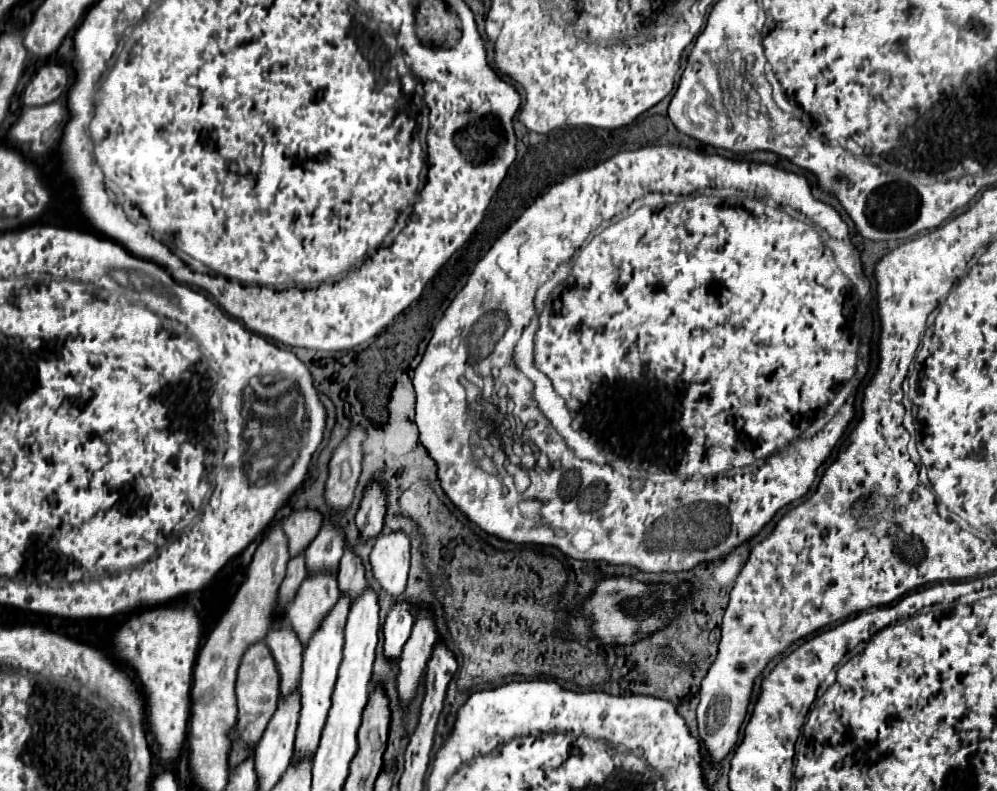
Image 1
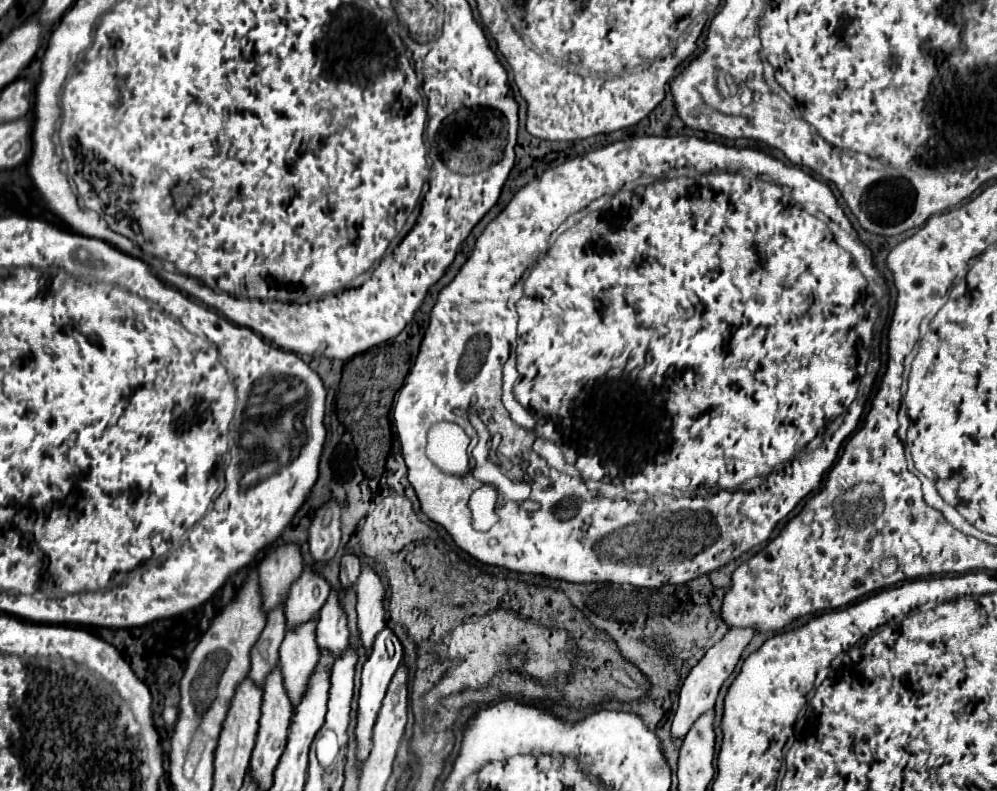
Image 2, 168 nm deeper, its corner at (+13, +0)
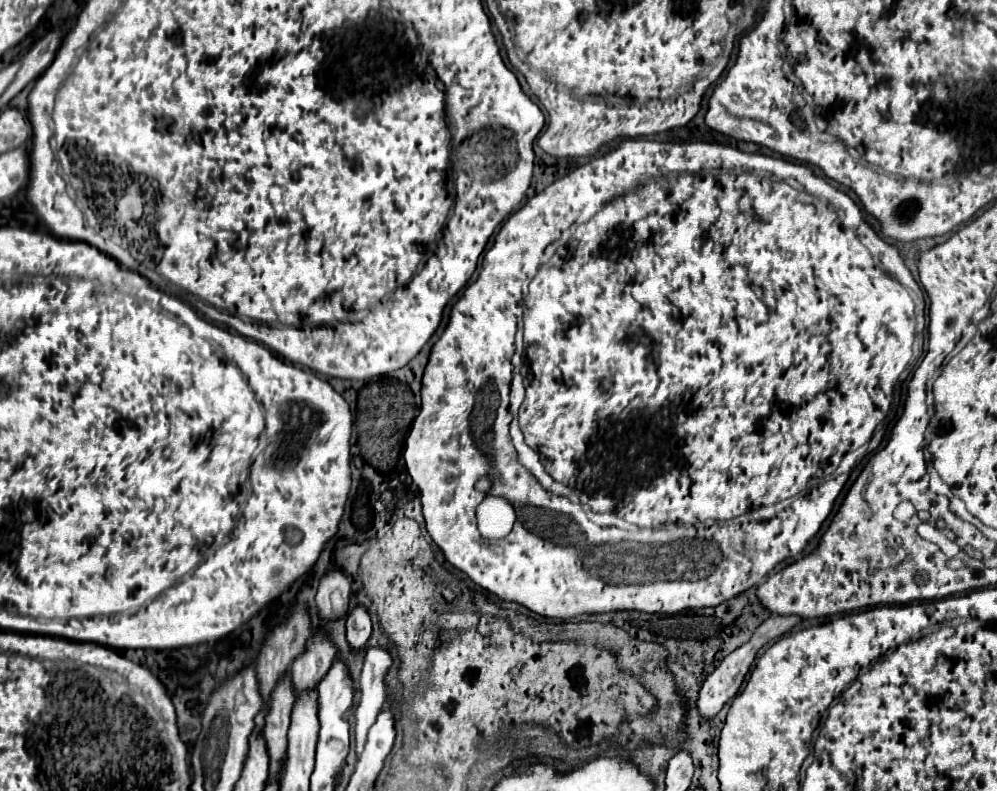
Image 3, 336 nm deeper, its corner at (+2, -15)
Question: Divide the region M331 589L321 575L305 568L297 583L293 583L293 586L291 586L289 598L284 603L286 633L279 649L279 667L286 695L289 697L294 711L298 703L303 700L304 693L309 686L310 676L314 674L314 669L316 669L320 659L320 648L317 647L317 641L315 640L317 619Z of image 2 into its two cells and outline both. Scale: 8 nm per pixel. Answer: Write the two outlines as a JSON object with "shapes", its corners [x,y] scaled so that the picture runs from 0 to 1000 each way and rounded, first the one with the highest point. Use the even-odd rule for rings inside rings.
{"shapes":[[[[306,718],[298,737],[292,741],[290,756],[285,762],[287,796],[317,785],[332,745],[322,727]]],[[[318,784],[310,785],[296,796],[287,796],[280,820],[282,856],[295,899],[304,885],[321,833],[321,819],[316,809],[318,788]]]]}

